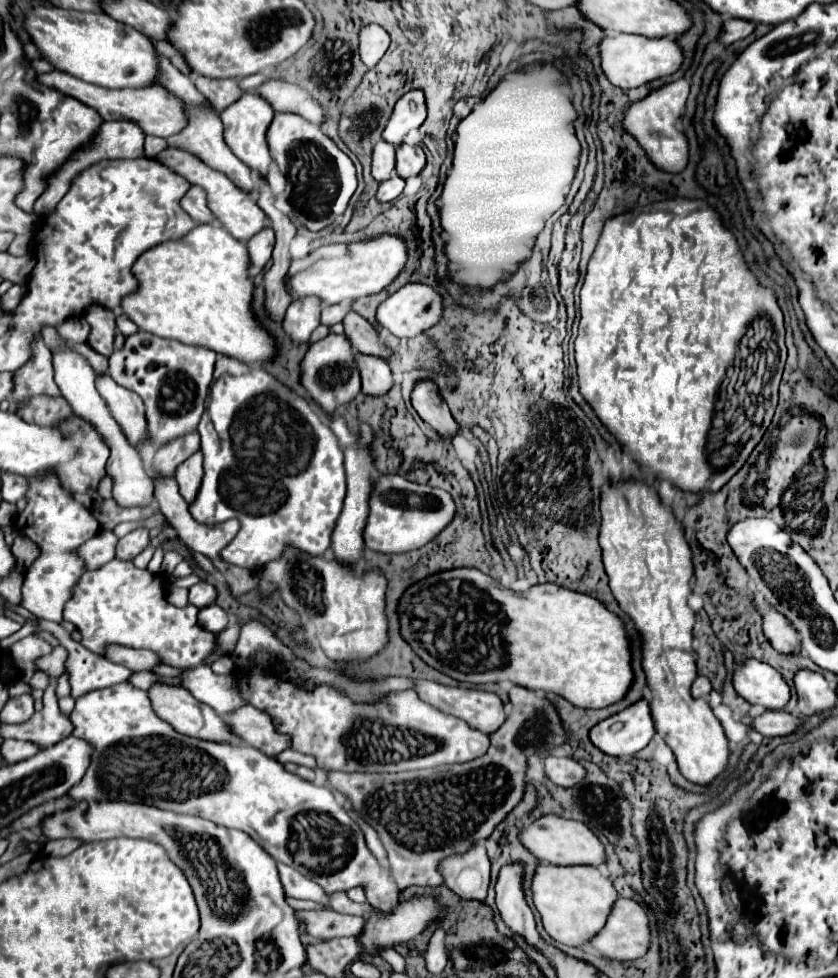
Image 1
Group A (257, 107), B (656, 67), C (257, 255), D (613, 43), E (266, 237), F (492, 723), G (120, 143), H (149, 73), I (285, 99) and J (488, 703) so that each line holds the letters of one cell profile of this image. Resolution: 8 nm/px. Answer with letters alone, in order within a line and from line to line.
A
B D
C E
F J
G
H
I

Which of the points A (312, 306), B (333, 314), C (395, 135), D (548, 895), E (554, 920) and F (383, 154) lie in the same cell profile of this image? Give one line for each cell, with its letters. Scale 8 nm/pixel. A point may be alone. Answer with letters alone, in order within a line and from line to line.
A
B
C
D E
F

